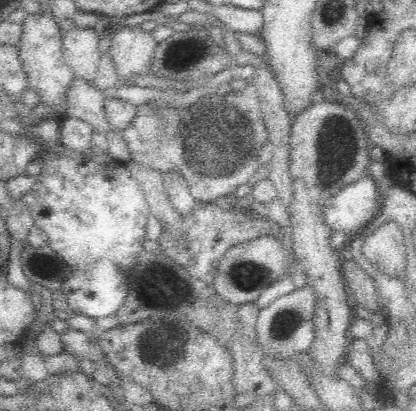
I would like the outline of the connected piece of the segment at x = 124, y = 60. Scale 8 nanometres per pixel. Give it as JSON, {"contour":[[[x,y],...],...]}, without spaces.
{"contour":[[[138,27],[111,28],[111,46],[105,51],[112,58],[120,79],[147,74],[158,47],[151,31]]]}

